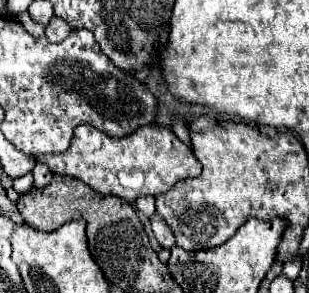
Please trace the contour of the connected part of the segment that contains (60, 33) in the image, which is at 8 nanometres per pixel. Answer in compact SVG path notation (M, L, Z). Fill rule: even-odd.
M53 17L53 19L49 21L47 29L45 29L47 39L49 39L49 41L53 41L53 43L63 41L69 33L71 33L71 27L69 27L69 23L67 23L67 21L63 21L61 17Z

